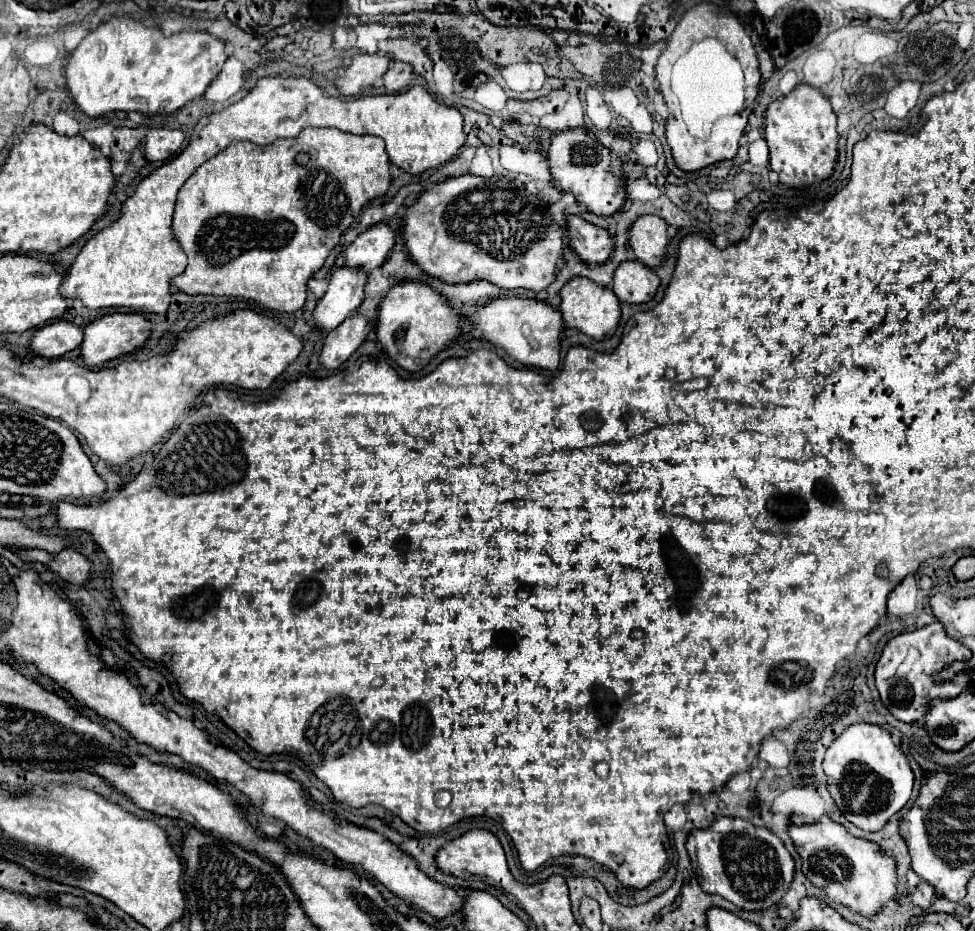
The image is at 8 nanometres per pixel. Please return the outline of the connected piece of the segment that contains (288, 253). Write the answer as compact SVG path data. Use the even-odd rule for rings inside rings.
M306 128L304 132L300 132L300 136L296 136L292 140L276 140L276 144L272 144L268 148L258 148L256 144L248 144L248 142L236 142L236 144L228 146L218 156L204 162L194 172L194 176L190 176L190 180L186 180L184 188L178 192L178 204L176 204L176 212L174 212L172 232L174 232L176 242L180 244L180 248L184 250L184 254L188 258L188 266L180 276L172 278L172 284L186 294L240 296L246 300L256 300L268 310L278 310L278 312L300 310L306 302L306 282L312 278L312 274L316 270L320 270L324 266L330 250L338 244L342 230L346 230L360 216L366 202L370 202L376 196L386 194L386 190L390 186L388 168L390 168L390 160L388 160L386 148L384 148L384 140L380 140L378 136L370 136L370 134L362 134L362 136L346 134L336 128ZM300 154L308 156L306 164L298 162Z

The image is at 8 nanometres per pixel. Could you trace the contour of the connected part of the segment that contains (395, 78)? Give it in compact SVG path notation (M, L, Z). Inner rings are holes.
M392 62L388 72L384 74L384 86L388 92L400 92L412 84L414 68L406 62Z

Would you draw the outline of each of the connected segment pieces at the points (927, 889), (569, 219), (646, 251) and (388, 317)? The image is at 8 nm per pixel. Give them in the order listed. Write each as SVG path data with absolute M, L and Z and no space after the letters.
M920 882L918 888L916 888L910 896L912 896L912 902L914 902L916 906L928 910L930 904L932 904L932 900L936 898L936 892L934 892L934 888L932 888L928 882Z
M566 216L566 238L572 252L586 264L602 264L612 254L614 242L610 234L580 216Z
M638 216L628 232L628 244L636 258L648 268L660 266L666 254L666 222L658 216Z
M400 282L388 290L388 294L378 306L376 336L384 352L398 366L402 366L408 372L418 372L460 332L458 318L460 314L454 308L450 308L448 302L426 284Z

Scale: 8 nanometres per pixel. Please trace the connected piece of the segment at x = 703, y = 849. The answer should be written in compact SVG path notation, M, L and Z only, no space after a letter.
M718 816L710 828L688 834L686 850L702 890L730 900L740 910L766 910L778 904L792 884L794 858L782 840L748 820Z

